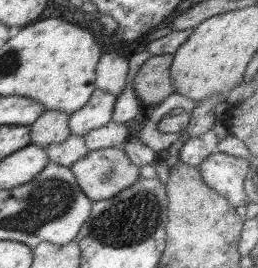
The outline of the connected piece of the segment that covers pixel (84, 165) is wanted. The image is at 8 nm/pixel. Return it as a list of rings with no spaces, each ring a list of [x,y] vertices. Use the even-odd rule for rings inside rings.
[[[122,147],[87,150],[87,154],[75,161],[69,168],[82,193],[93,203],[114,197],[116,193],[130,187],[139,178],[139,167],[128,159]]]

